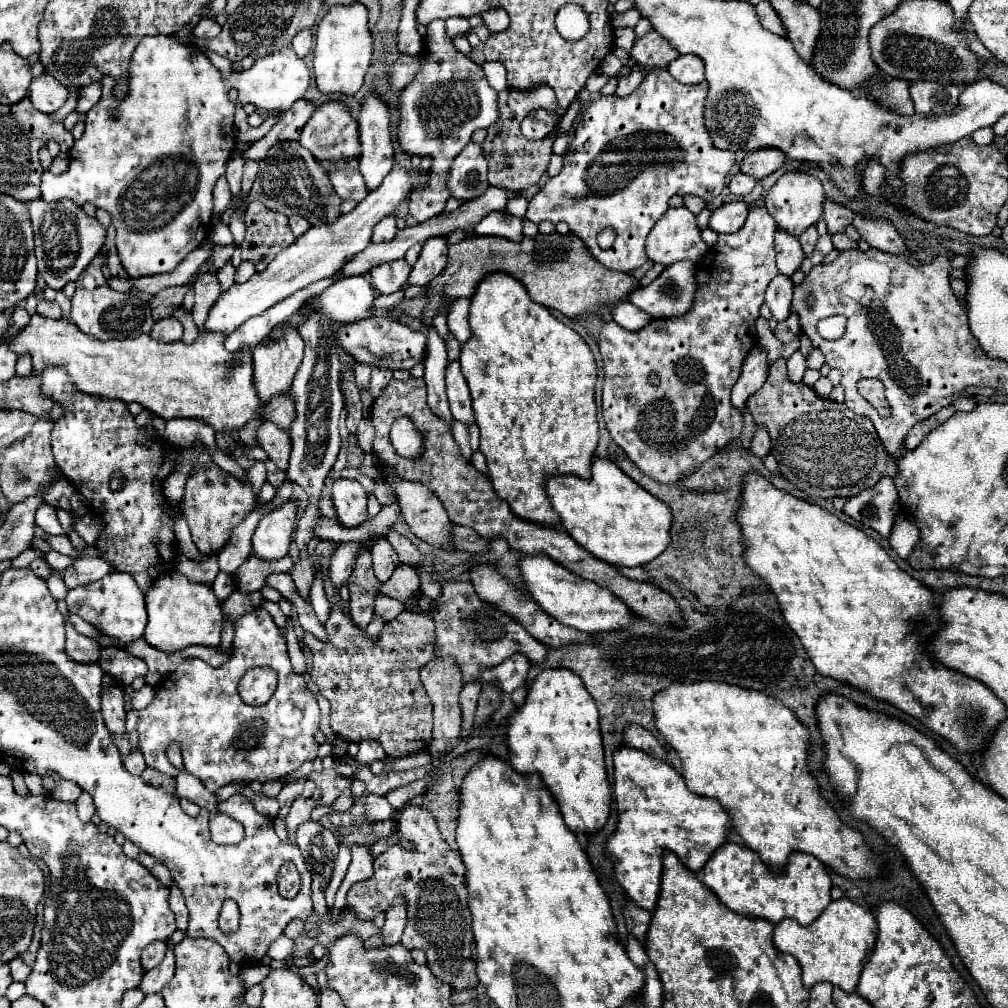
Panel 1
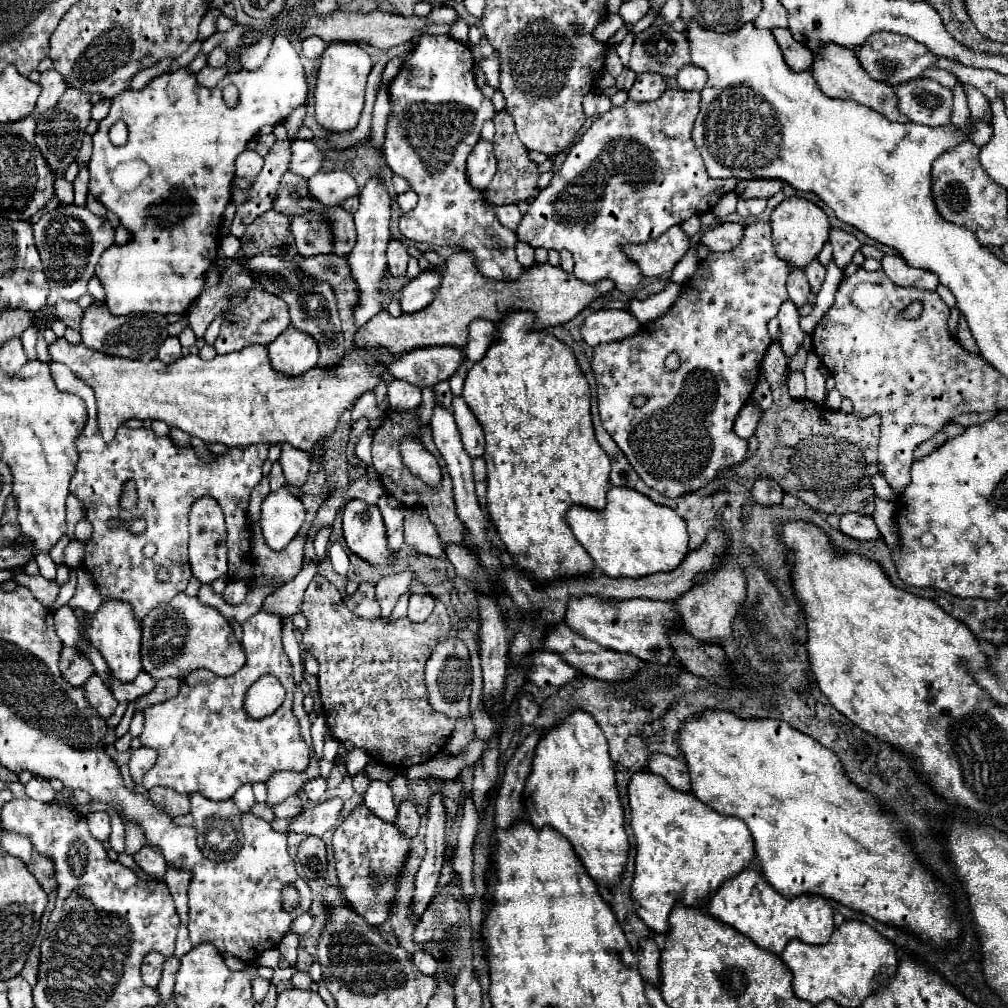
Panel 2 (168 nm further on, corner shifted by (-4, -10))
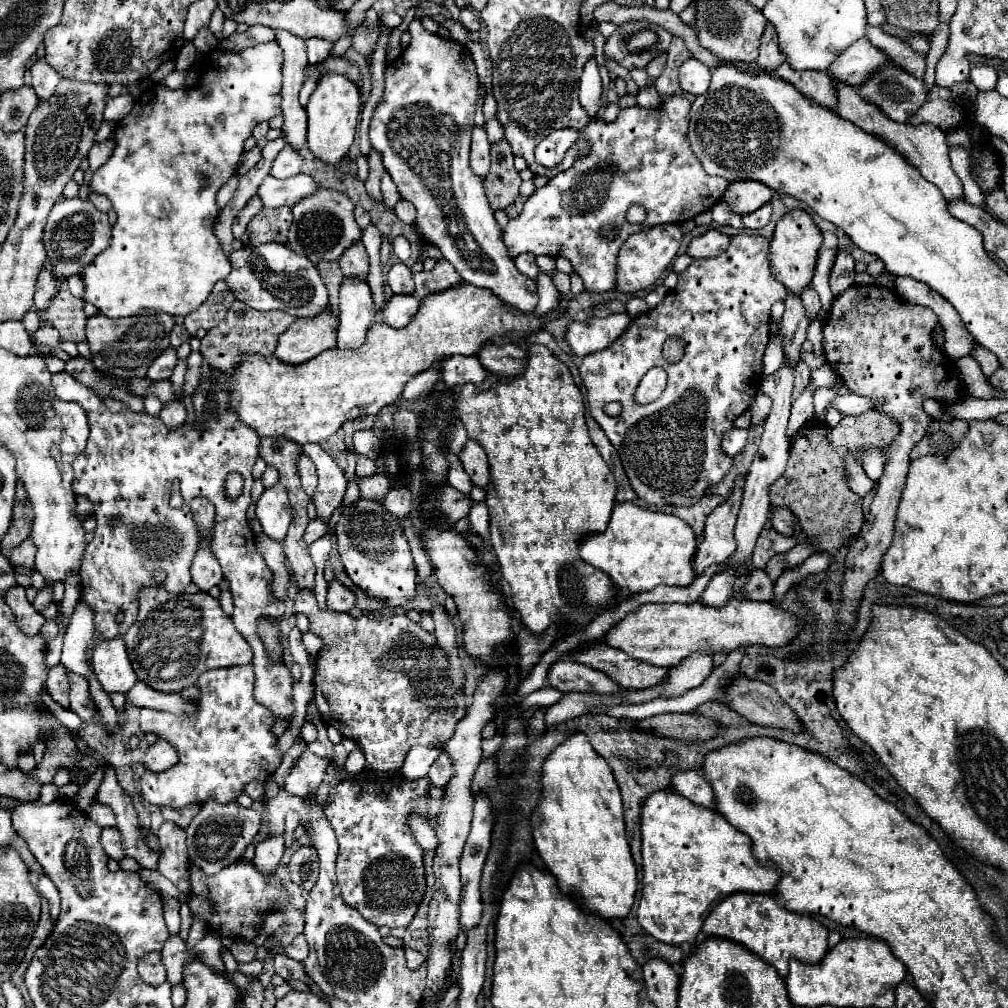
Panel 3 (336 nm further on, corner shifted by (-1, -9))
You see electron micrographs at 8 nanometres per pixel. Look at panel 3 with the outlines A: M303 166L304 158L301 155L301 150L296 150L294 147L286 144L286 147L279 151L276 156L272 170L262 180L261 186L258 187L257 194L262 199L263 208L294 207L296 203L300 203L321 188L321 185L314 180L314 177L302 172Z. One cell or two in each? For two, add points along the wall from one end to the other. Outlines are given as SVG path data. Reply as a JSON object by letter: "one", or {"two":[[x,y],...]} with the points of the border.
{"A":{"two":[[301,172],[286,178],[278,178],[268,174]]}}

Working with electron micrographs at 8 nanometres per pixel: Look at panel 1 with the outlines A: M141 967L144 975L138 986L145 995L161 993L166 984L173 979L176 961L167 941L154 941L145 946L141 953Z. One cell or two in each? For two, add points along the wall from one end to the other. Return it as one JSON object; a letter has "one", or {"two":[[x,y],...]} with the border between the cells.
{"A":{"two":[[168,949],[164,954],[164,958],[155,967],[144,971]]}}

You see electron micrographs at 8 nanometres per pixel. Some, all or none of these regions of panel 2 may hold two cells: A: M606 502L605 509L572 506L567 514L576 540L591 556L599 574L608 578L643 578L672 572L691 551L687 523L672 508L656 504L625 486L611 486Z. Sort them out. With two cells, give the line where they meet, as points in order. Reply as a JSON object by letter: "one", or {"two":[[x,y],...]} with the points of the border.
{"A":"one"}

